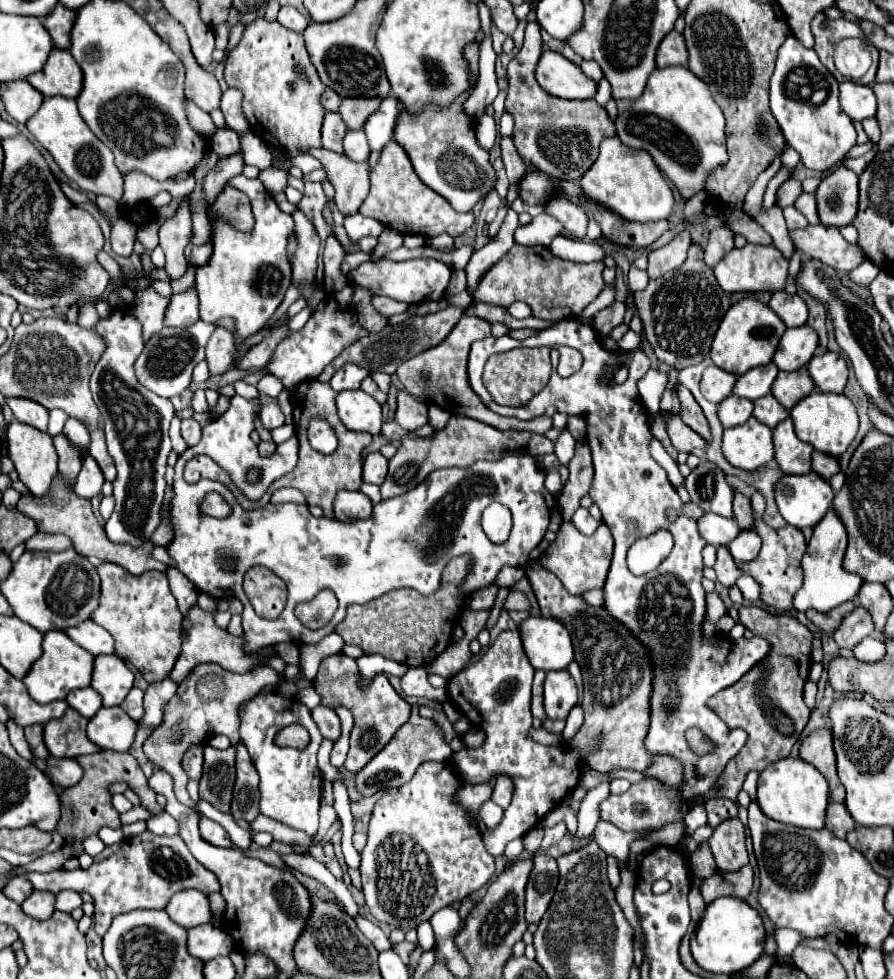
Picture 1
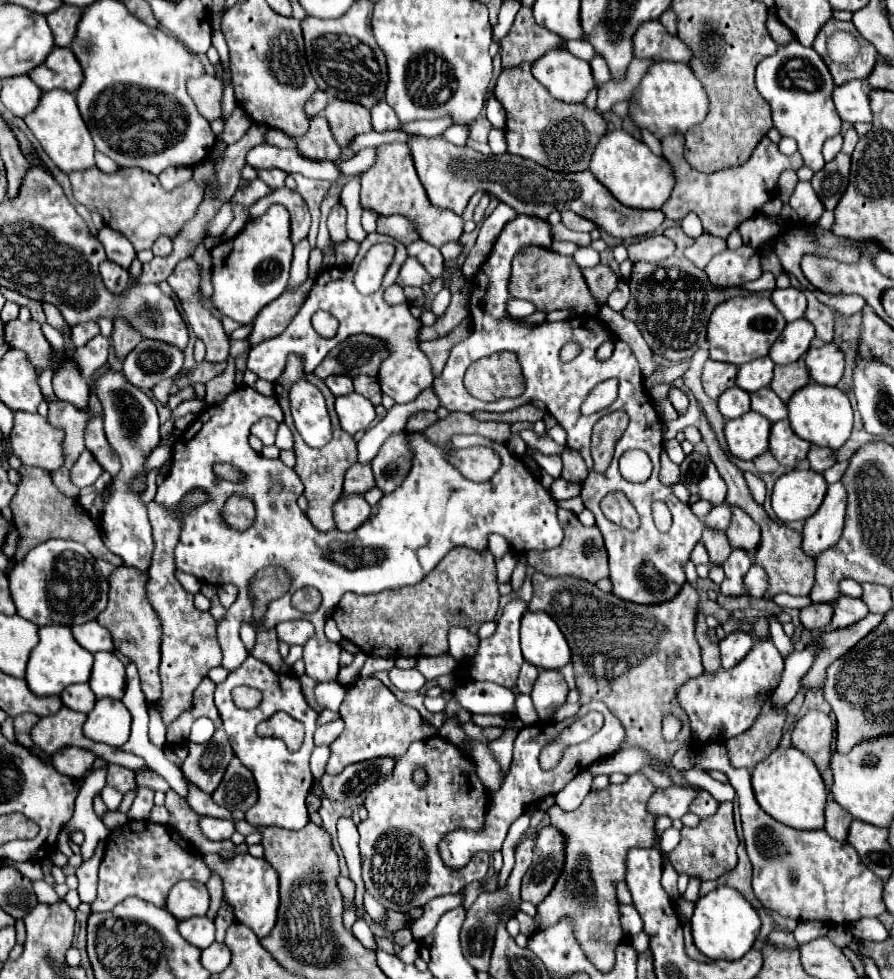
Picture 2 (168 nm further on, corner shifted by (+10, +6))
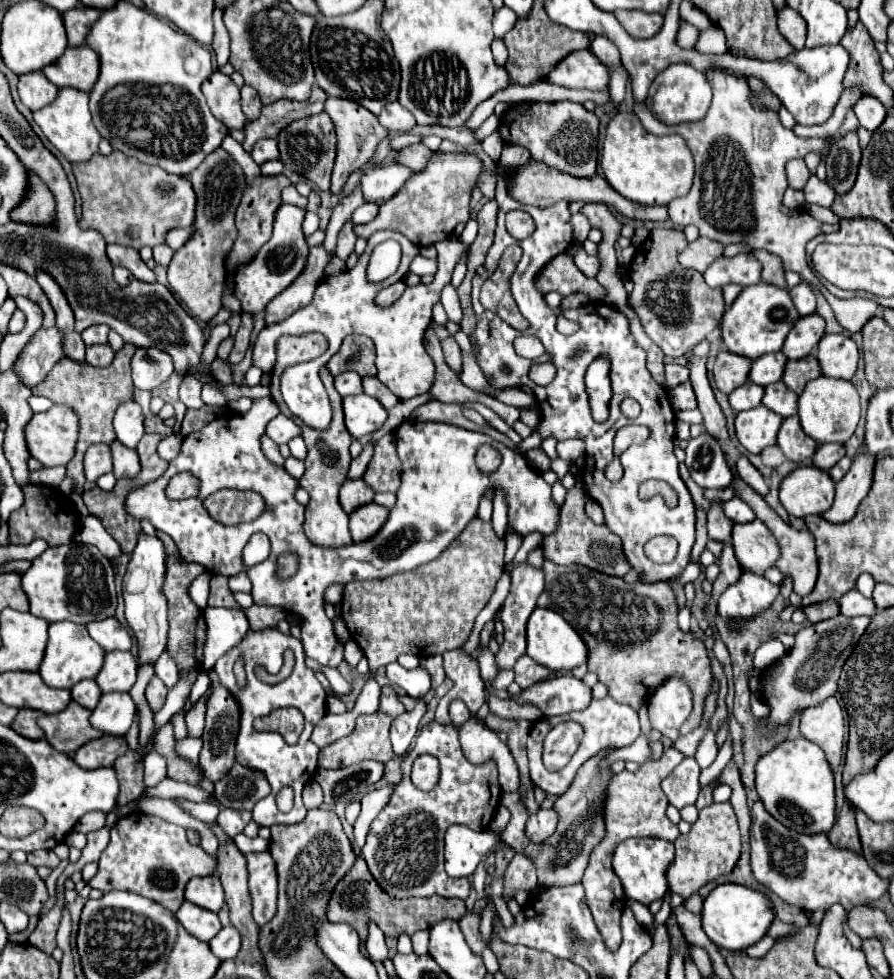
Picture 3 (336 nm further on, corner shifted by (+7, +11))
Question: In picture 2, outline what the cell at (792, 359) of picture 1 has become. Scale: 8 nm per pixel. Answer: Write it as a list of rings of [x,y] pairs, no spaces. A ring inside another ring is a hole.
[[[801,318],[801,320],[789,322],[781,332],[779,340],[775,340],[775,344],[771,346],[769,358],[775,360],[775,364],[791,364],[809,350],[809,342],[813,340],[813,336],[815,336],[815,330],[809,320]]]

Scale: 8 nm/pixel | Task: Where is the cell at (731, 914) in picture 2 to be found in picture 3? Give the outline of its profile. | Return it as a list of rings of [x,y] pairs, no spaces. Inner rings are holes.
[[[724,883],[724,885],[718,885],[716,889],[712,889],[704,901],[702,929],[718,947],[730,949],[730,951],[740,951],[740,949],[746,949],[746,947],[758,943],[770,929],[774,917],[776,917],[776,911],[764,893],[742,887],[742,885]]]

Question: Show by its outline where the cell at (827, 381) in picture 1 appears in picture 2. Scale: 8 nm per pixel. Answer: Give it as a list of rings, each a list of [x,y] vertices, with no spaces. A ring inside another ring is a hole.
[[[823,344],[821,348],[809,348],[805,354],[805,364],[809,368],[809,376],[817,384],[837,386],[843,376],[843,352],[837,344]]]

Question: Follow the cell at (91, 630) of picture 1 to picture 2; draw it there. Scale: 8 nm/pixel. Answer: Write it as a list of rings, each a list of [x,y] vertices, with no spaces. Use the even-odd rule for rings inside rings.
[[[91,620],[87,624],[79,624],[79,626],[71,628],[71,632],[73,632],[73,638],[89,652],[99,652],[99,650],[111,652],[113,650],[111,634],[95,620]]]

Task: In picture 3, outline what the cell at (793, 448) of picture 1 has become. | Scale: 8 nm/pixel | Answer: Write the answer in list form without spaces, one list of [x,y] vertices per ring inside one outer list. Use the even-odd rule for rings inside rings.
[[[794,415],[794,417],[786,417],[782,423],[778,431],[778,447],[784,451],[786,459],[800,463],[816,453],[818,443],[802,431],[800,419],[798,415]]]

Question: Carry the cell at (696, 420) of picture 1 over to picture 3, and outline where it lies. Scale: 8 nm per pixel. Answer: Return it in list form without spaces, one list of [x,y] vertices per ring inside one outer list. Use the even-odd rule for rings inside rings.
[[[690,381],[680,383],[676,389],[670,391],[670,401],[678,409],[696,409],[696,395]]]

